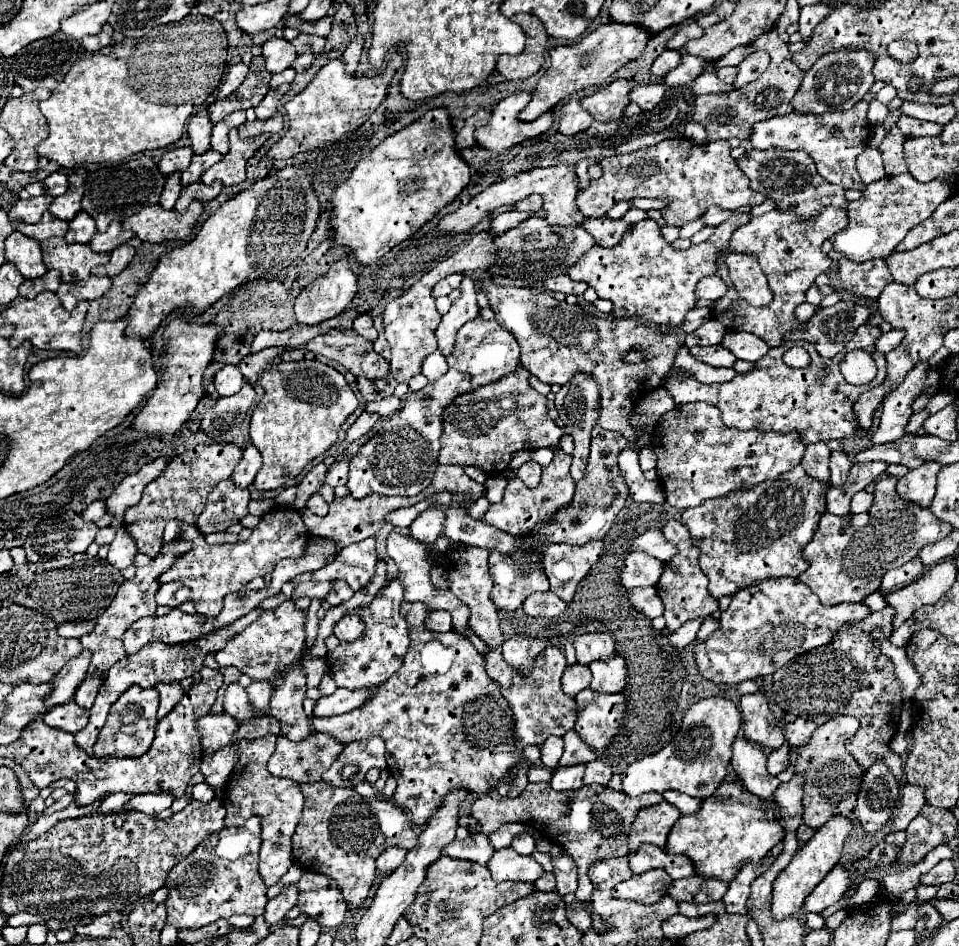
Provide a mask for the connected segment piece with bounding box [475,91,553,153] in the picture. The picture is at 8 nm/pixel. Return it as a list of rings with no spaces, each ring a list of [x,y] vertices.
[[[519,91],[505,97],[499,105],[495,105],[491,121],[475,131],[477,143],[485,149],[505,153],[509,147],[549,131],[553,125],[553,111],[543,113],[535,121],[521,121],[517,117],[527,107],[529,101],[531,93]]]

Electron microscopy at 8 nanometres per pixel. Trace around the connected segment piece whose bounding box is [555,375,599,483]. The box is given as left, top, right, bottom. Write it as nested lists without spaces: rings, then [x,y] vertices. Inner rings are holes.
[[[575,375],[571,383],[563,385],[561,391],[555,395],[555,409],[559,413],[559,419],[563,425],[571,429],[571,435],[575,439],[575,453],[573,453],[573,465],[571,465],[571,477],[575,483],[579,483],[585,475],[585,463],[589,457],[589,441],[591,441],[591,427],[595,425],[599,405],[599,389],[595,387],[595,381],[589,375]]]

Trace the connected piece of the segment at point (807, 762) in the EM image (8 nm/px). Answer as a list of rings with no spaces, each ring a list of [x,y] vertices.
[[[835,717],[823,725],[819,725],[813,733],[813,739],[807,747],[797,747],[799,759],[795,763],[795,771],[805,775],[803,785],[803,823],[807,827],[821,827],[833,815],[849,815],[855,807],[855,799],[859,793],[859,783],[863,777],[863,769],[855,763],[855,759],[847,753],[845,741],[851,739],[859,729],[859,721],[855,717]]]

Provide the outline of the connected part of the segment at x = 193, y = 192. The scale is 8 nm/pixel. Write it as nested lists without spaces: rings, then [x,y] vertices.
[[[215,181],[213,185],[203,185],[203,183],[193,183],[193,185],[187,185],[187,187],[183,187],[183,191],[181,191],[181,197],[177,199],[177,203],[175,203],[175,209],[177,211],[185,211],[187,207],[189,207],[189,203],[191,201],[211,201],[211,199],[215,199],[219,193],[221,193],[221,189],[223,189],[223,183],[221,181]]]

